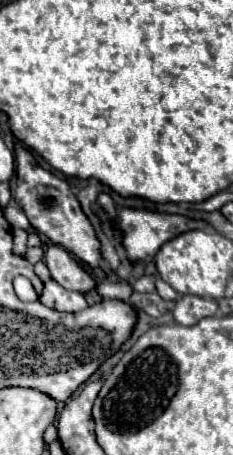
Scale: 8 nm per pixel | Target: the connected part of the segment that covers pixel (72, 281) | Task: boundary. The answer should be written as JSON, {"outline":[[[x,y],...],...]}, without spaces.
{"outline":[[[55,244],[47,246],[45,264],[49,266],[51,278],[55,282],[59,282],[67,290],[75,290],[75,292],[87,294],[89,290],[93,290],[97,286],[97,282],[91,276],[91,272],[73,254],[69,254],[61,246],[55,246]]]}

